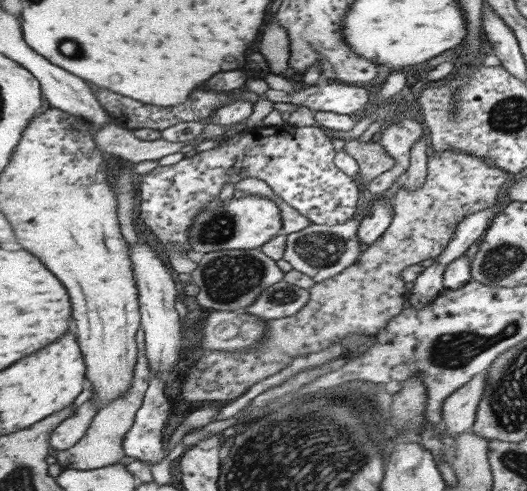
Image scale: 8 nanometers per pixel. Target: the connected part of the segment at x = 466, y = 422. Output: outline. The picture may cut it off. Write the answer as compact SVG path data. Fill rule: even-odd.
M488 371L480 373L461 387L457 389L445 399L443 403L443 421L447 423L447 431L449 433L453 433L457 435L457 433L464 433L466 431L471 431L473 425L476 423L477 420L477 411L483 398L484 392L486 391L486 380L488 379Z

